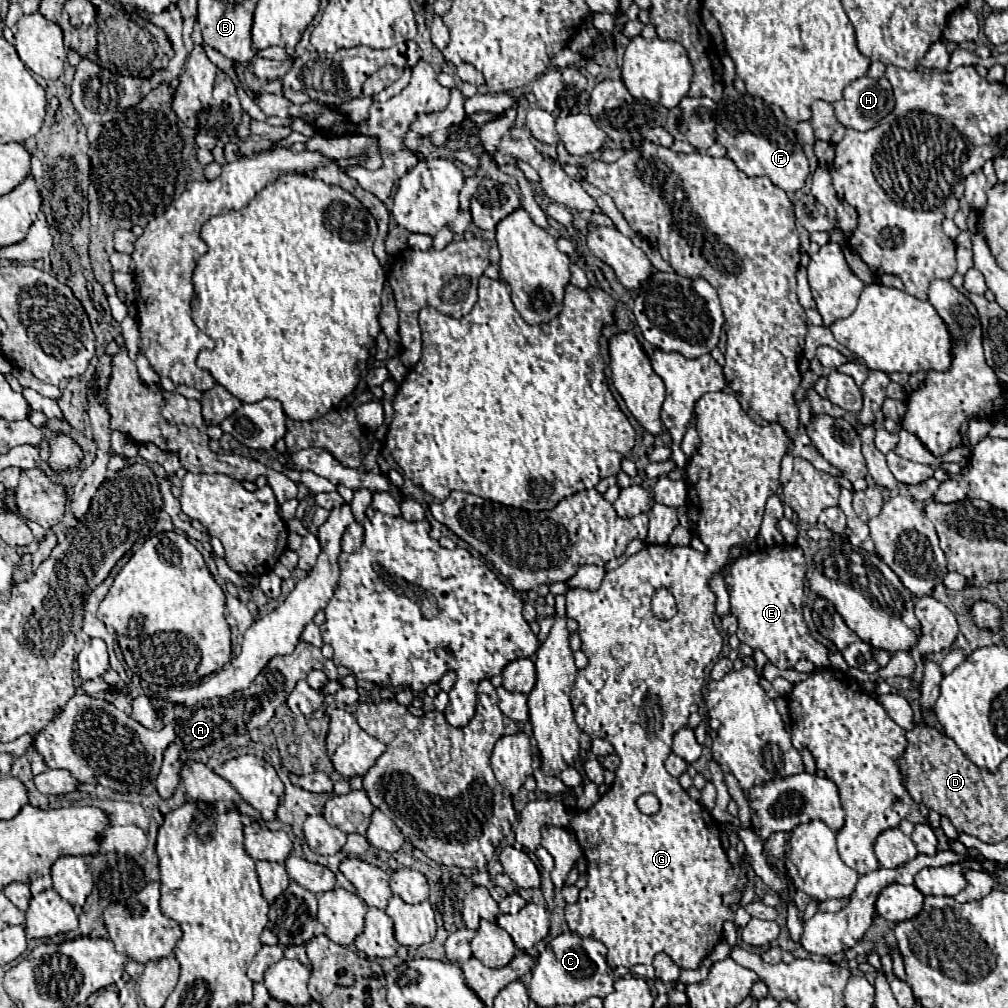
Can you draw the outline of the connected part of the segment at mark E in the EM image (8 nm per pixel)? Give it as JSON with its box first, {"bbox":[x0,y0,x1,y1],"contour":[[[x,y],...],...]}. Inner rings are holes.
{"bbox":[724,544,828,670],"contour":[[[782,544],[740,558],[724,578],[730,594],[732,614],[738,620],[736,636],[750,648],[762,650],[780,670],[794,668],[794,664],[802,658],[811,661],[816,668],[828,666],[826,646],[814,640],[802,616],[806,602],[804,578],[806,558],[802,548],[796,544]]]}

